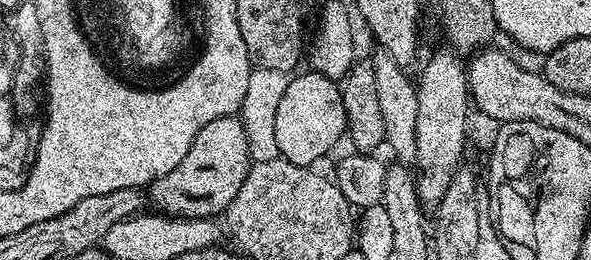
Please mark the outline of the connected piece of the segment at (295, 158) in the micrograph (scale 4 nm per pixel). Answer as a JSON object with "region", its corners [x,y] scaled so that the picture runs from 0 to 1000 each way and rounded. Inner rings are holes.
{"region":[[[518,265],[513,288],[499,285],[492,300],[487,342],[481,342],[481,377],[467,415],[467,558],[470,592],[491,627],[509,642],[531,642],[536,612],[545,612],[585,519],[585,438],[579,385],[577,331],[555,292]]]}

